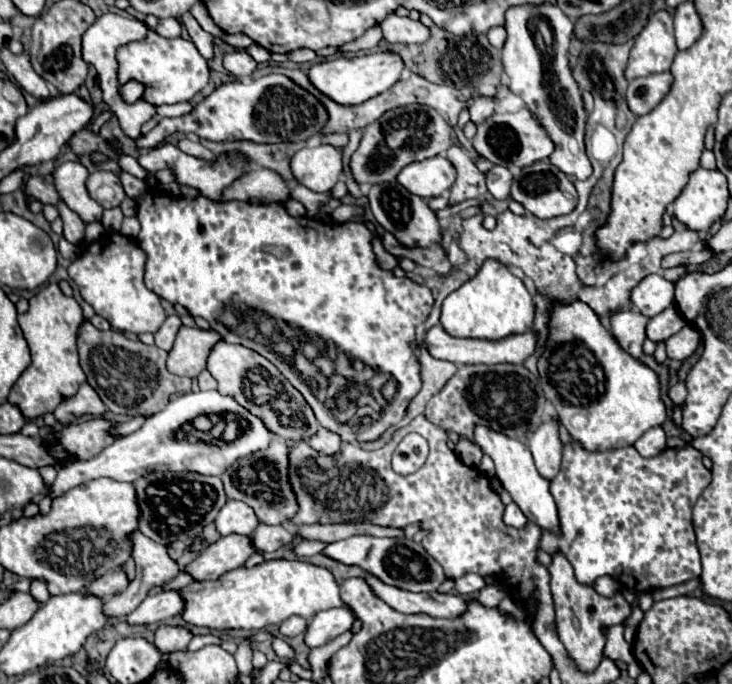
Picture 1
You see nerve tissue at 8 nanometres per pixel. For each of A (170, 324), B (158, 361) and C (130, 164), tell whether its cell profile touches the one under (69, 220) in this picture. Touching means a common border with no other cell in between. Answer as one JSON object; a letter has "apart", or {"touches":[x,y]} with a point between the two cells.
{"A":"apart","B":"apart","C":"apart"}

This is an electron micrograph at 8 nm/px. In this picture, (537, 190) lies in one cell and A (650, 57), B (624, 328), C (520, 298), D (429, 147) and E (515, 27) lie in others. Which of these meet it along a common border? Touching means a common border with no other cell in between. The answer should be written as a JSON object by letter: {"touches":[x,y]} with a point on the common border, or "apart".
{"A":"apart","B":"apart","C":"apart","D":"apart","E":{"touches":[560,170]}}

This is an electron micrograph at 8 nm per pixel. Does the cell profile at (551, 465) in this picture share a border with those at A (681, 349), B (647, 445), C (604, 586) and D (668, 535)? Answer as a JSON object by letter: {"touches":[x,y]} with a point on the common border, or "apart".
{"A":"apart","B":"apart","C":"apart","D":{"touches":[560,464]}}

